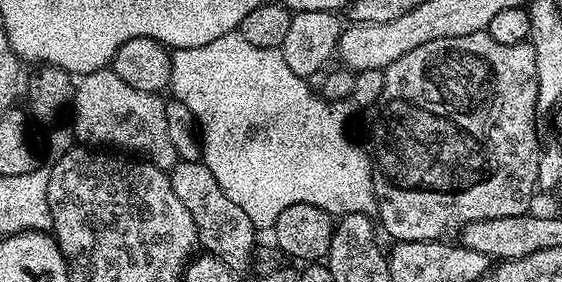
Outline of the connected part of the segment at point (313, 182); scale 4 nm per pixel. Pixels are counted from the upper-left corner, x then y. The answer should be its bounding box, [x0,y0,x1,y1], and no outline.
[170,32,375,230]

